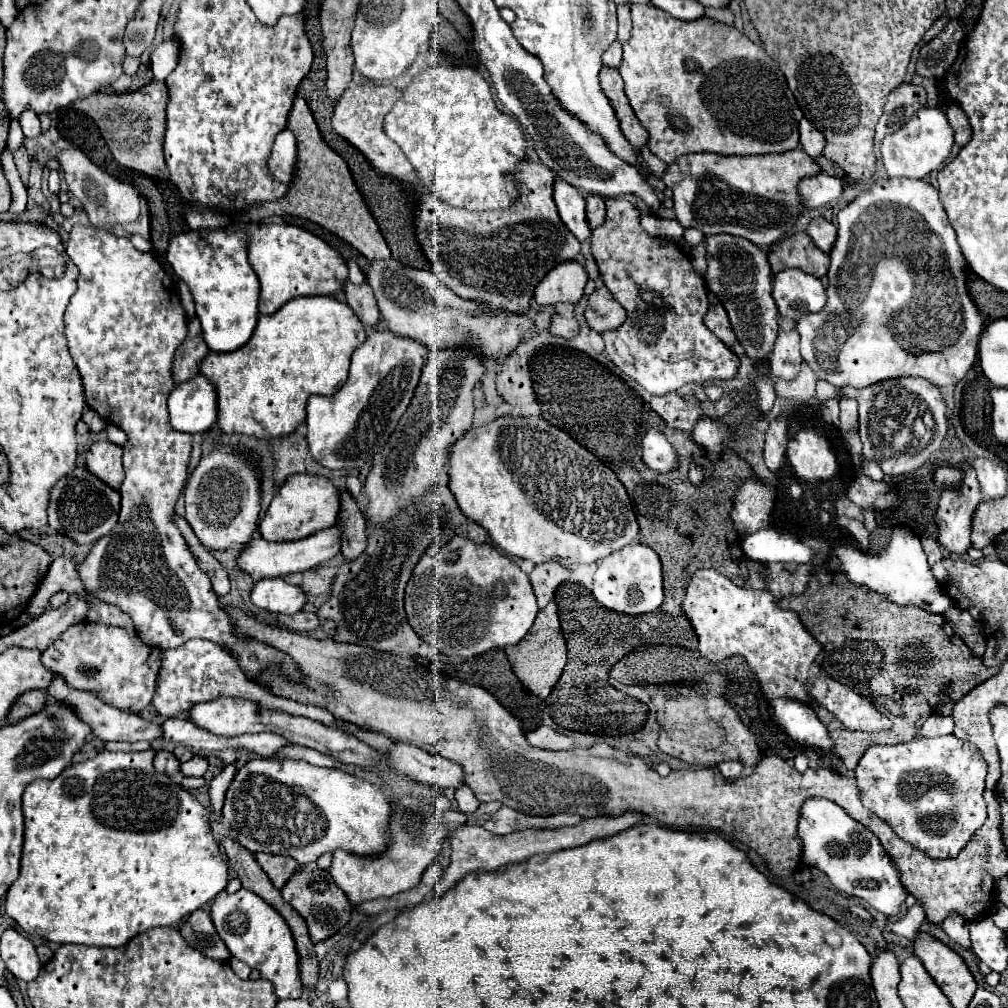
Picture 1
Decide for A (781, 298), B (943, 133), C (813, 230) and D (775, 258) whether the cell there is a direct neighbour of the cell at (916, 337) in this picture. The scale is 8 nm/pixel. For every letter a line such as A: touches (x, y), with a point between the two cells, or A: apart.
A: touches (819, 311)
B: touches (904, 177)
C: touches (834, 245)
D: touches (829, 264)

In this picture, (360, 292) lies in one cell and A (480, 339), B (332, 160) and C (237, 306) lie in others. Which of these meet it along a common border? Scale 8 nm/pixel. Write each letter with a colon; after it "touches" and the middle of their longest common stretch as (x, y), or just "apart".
A: touches (374, 299)
B: apart
C: apart

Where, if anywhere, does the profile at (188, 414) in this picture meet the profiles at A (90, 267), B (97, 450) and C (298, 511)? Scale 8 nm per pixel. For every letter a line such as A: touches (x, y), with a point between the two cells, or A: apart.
A: touches (169, 417)
B: apart
C: apart

